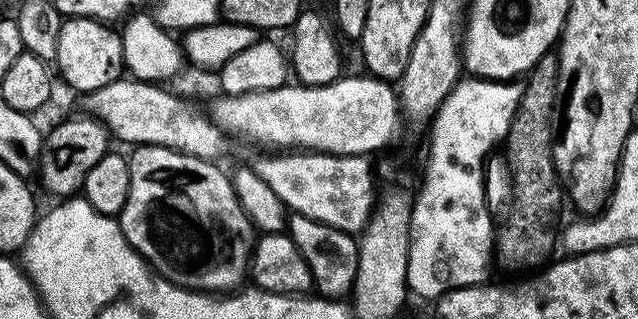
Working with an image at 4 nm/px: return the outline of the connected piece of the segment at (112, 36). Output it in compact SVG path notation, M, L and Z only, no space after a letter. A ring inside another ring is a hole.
M75 16L66 19L64 23L62 28L56 29L55 66L61 71L58 72L60 79L77 94L94 92L118 79L123 68L120 35L116 31L113 33L108 23L86 16Z

